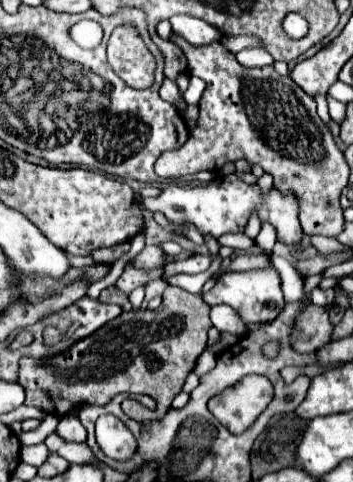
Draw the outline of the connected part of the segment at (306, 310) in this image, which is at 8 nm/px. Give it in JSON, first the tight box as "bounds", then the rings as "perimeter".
{"bounds":[289,276,333,354],"perimeter":[[[307,276],[303,282],[303,310],[295,316],[295,324],[289,336],[291,348],[299,354],[315,352],[317,346],[323,346],[331,340],[333,324],[329,322],[329,306],[321,308],[311,302],[311,290],[317,288],[321,276]]]}

